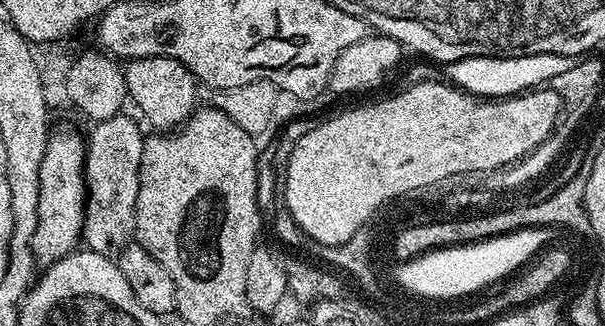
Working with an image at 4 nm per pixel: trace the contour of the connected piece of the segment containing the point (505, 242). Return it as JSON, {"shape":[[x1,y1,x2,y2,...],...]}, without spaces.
{"shape":[[532,227,518,230,517,235,503,234,467,246,452,245,443,257,440,250,431,250,413,260,399,261,393,277,401,288,415,294,418,298,430,301,457,301,475,293,524,268,548,244,552,230,547,227]]}

